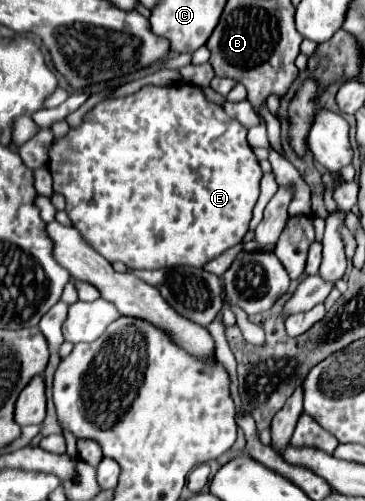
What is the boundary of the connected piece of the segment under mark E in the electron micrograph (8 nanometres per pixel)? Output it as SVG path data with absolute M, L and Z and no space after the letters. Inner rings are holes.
M188 83L174 85L144 85L140 91L126 97L110 97L98 103L92 111L88 111L78 127L70 127L70 131L54 139L48 149L48 169L54 179L54 191L66 199L66 213L72 221L72 227L80 231L86 243L92 245L104 259L110 263L120 261L128 269L166 269L166 267L204 267L206 261L222 255L226 249L240 243L248 231L252 209L260 195L260 179L262 169L258 159L252 153L252 147L246 141L248 129L244 129L236 119L228 117L224 109L206 99L202 87Z

